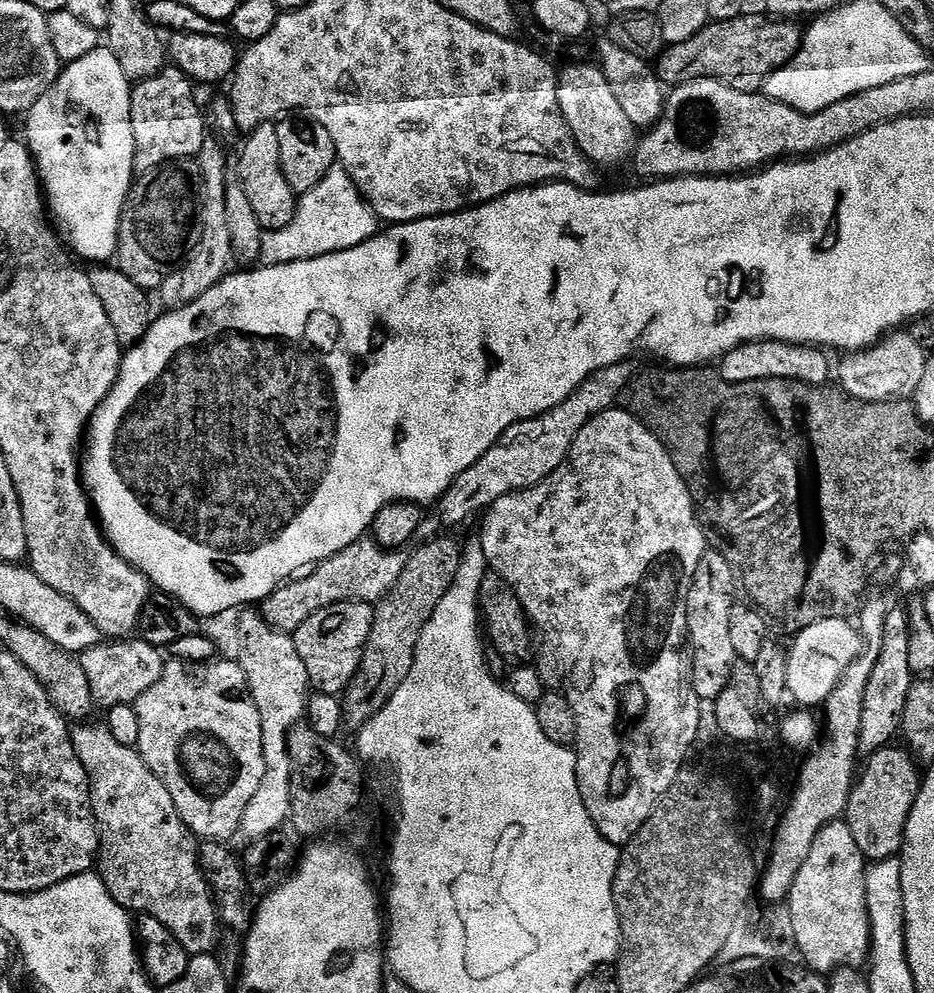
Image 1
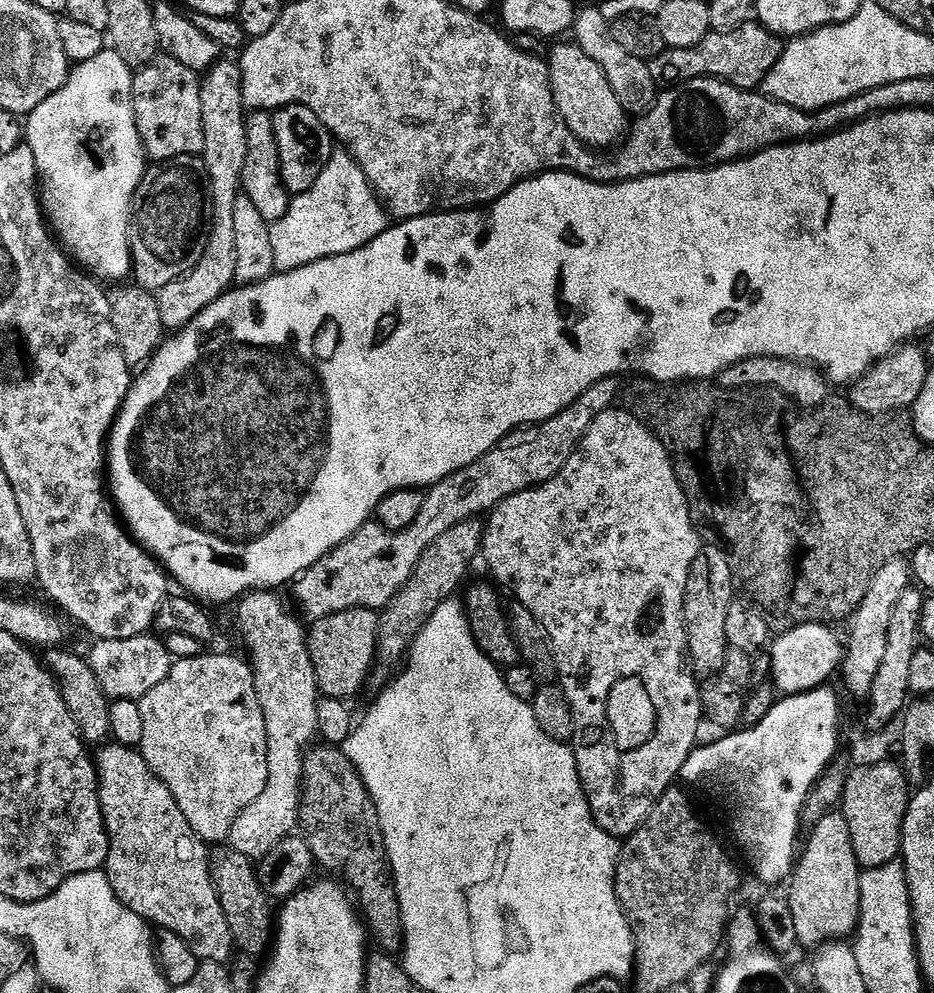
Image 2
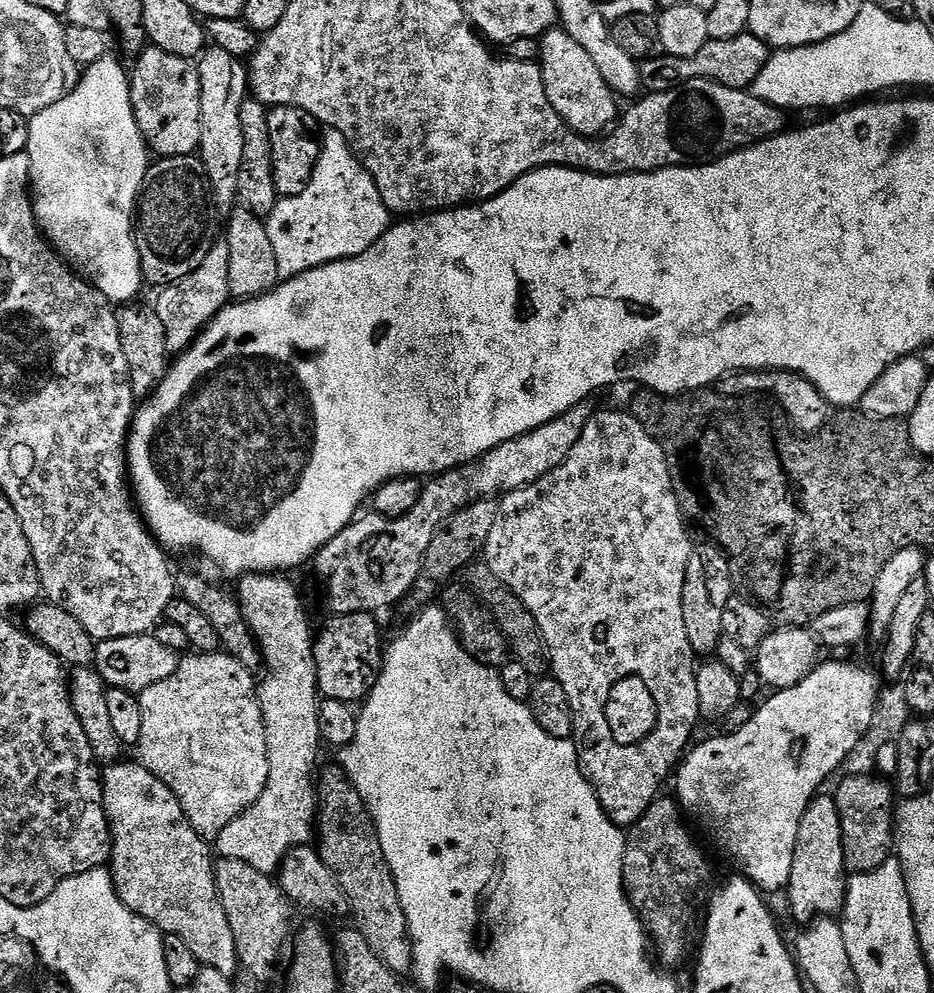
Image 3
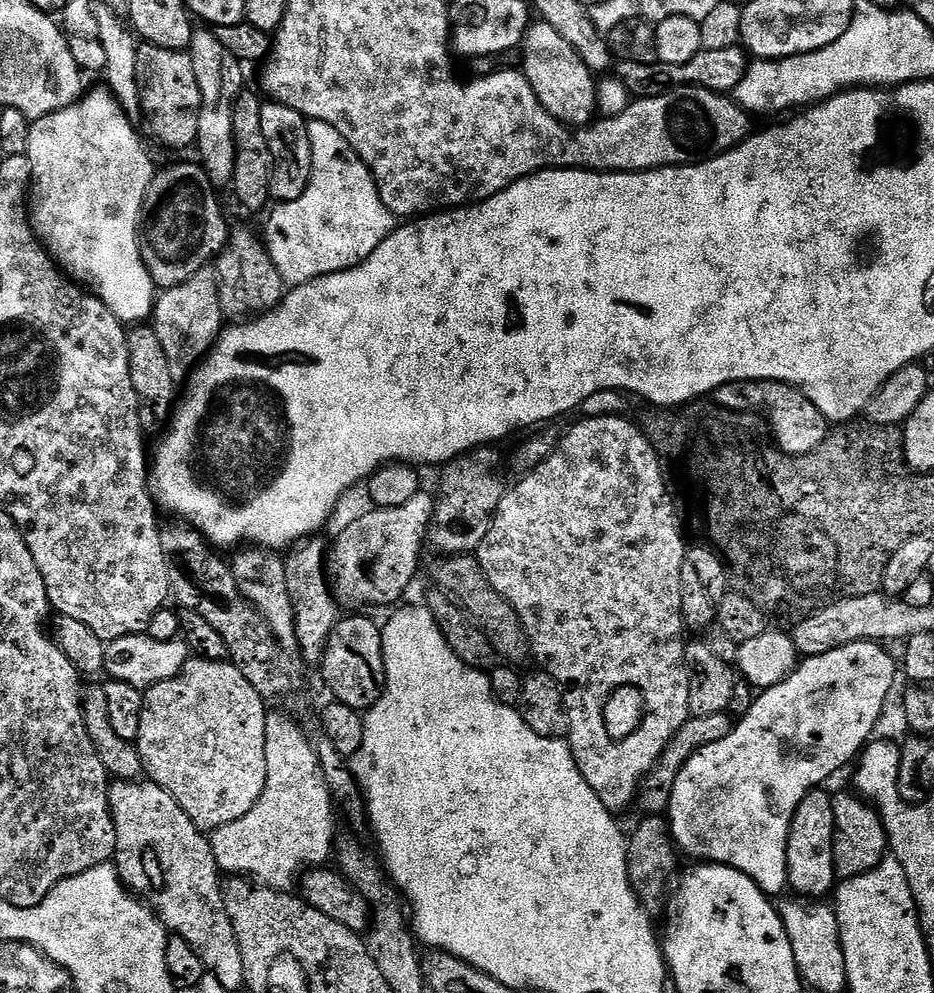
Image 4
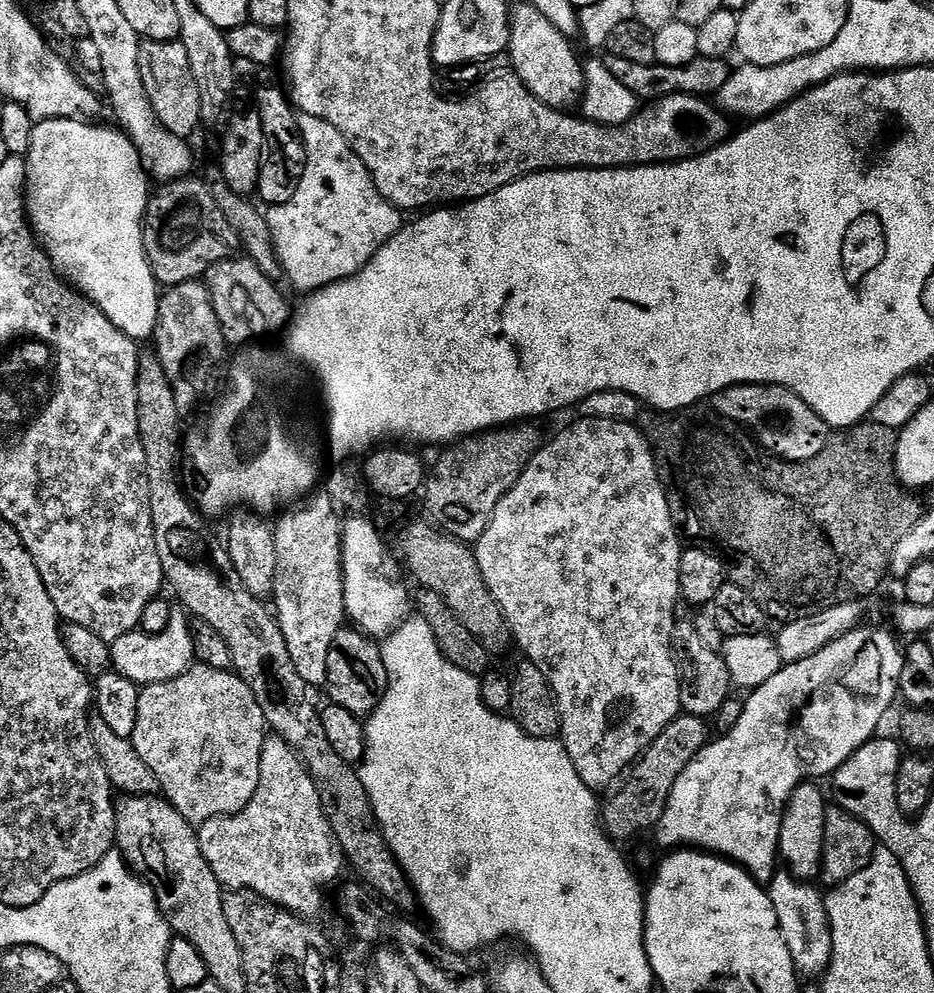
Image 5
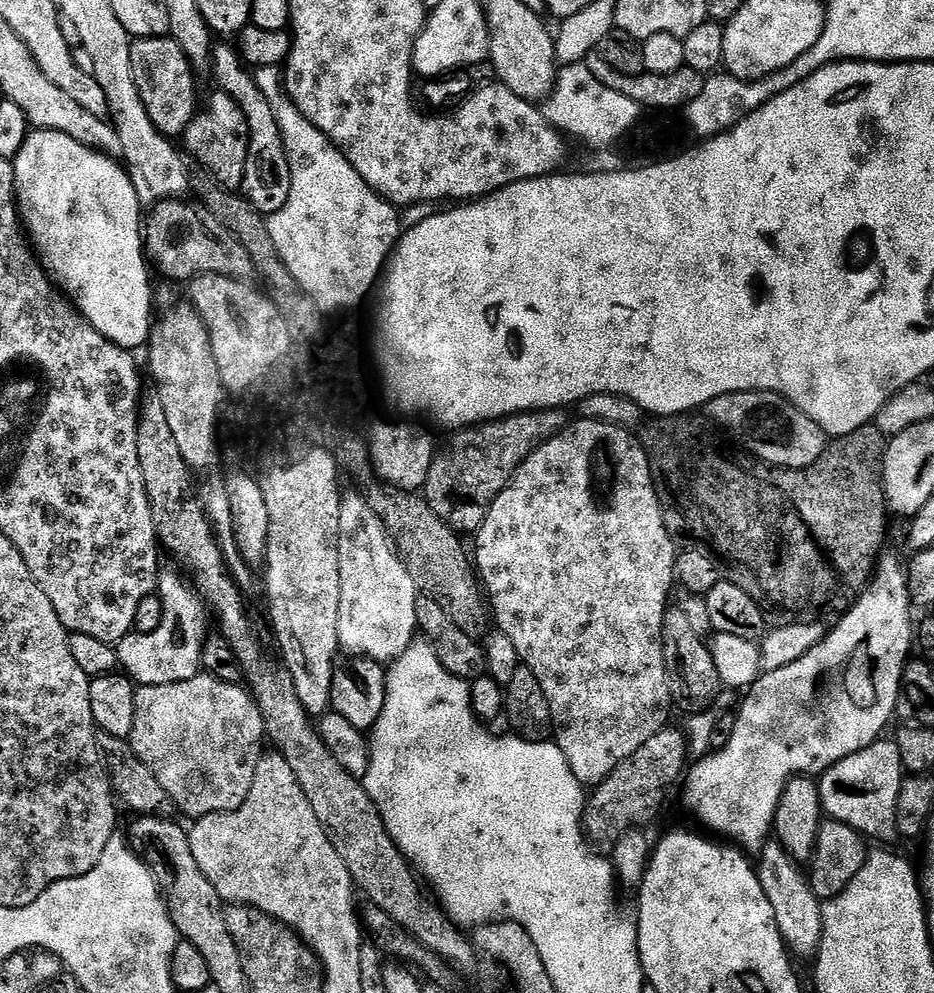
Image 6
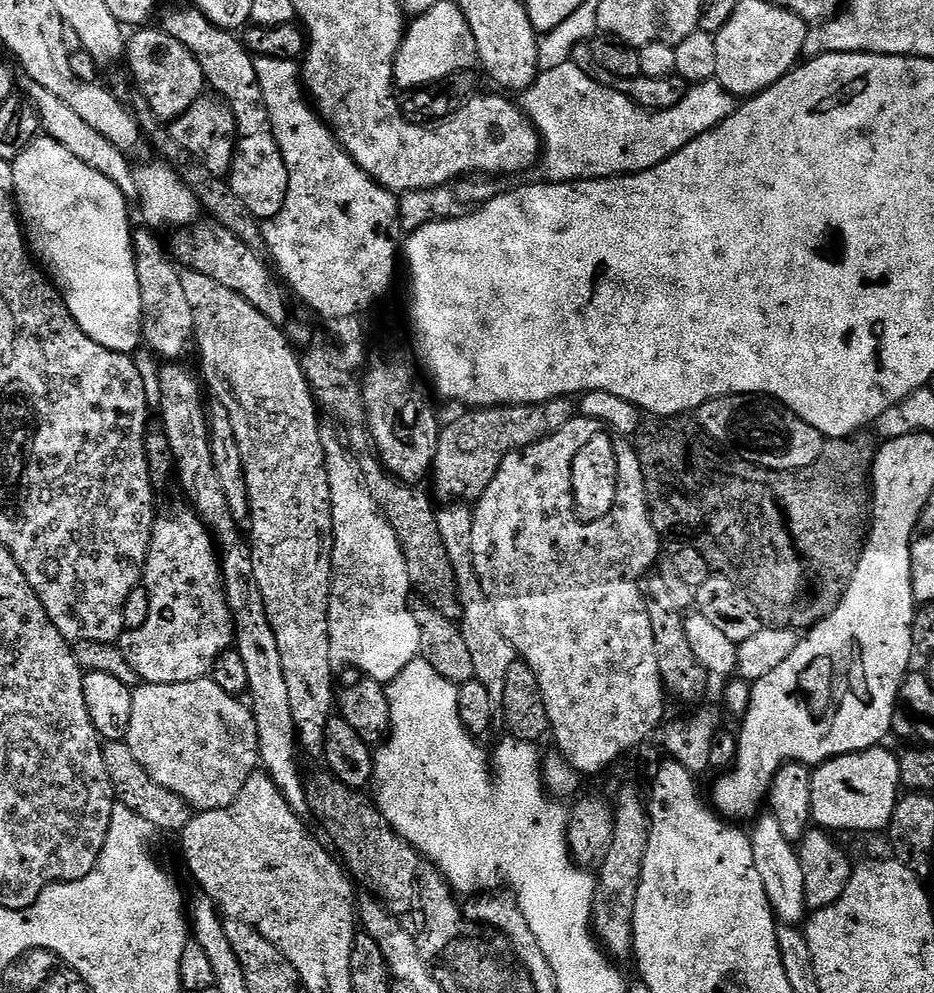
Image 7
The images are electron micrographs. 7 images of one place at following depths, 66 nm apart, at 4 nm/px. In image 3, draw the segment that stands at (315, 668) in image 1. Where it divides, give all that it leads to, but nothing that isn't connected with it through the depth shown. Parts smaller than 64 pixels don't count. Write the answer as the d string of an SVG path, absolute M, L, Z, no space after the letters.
M370 612L332 616L329 624L319 630L312 645L316 663L316 686L324 700L337 700L355 705L367 700L382 671L380 624Z

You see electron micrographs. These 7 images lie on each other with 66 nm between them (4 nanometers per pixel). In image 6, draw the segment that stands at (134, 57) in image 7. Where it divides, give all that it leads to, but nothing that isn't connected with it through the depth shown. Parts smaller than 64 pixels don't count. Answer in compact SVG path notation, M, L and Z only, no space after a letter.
M171 35L146 36L133 43L132 61L136 78L140 81L144 105L154 124L169 138L183 137L190 122L198 115L198 104L196 108L197 77L182 46L178 46L178 42Z

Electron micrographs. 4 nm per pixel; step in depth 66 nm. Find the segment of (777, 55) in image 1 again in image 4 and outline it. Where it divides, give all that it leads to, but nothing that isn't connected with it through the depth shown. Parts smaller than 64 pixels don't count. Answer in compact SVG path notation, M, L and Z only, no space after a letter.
M735 46L722 50L701 50L697 56L690 58L685 64L643 64L642 62L630 62L620 60L620 73L618 79L633 97L659 96L661 92L667 92L673 86L695 86L697 88L709 88L712 92L721 94L735 93L738 82L746 74L750 65L750 56L743 47Z

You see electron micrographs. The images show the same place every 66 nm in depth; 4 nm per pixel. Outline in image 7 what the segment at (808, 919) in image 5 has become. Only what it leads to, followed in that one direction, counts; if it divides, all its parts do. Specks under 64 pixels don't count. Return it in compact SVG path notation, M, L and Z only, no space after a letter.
M771 814L761 815L752 826L753 828L750 828L752 861L754 866L758 866L758 875L762 878L762 887L766 890L766 898L770 902L772 913L780 924L803 925L810 909L806 902L806 878L802 874L802 862L797 845L788 840L786 834L782 834L778 818Z

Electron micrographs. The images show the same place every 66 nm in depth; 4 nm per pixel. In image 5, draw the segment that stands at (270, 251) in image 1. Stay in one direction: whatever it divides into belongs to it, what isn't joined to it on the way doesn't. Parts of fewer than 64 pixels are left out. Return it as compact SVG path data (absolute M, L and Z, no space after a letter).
M300 114L296 117L296 127L300 129L300 139L304 141L304 173L298 182L298 190L294 190L294 198L285 204L271 205L266 215L287 283L292 283L303 294L311 294L357 276L372 261L376 251L400 231L402 212L382 198L366 166L354 154L346 138L330 126L330 122Z

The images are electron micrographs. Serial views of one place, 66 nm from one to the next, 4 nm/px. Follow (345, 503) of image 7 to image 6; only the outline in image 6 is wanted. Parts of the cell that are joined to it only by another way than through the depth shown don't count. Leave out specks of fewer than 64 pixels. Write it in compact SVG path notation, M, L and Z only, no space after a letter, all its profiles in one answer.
M345 491L340 497L338 514L338 578L342 578L342 595L338 601L338 638L341 649L353 656L369 656L372 660L391 662L417 639L416 597L418 591L406 566L388 536L386 526L366 504L359 491Z

